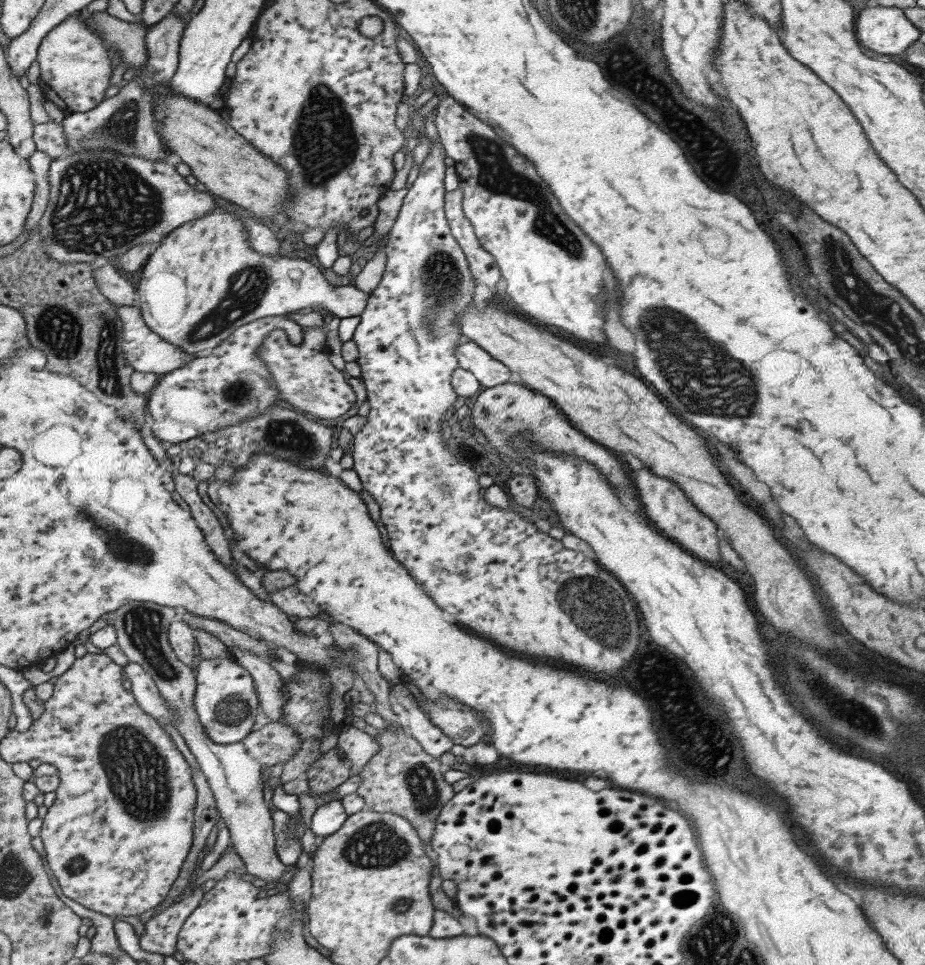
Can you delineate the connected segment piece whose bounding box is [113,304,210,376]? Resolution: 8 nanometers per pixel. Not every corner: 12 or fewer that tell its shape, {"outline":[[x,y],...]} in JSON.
{"outline":[[113,304],[135,372],[161,376],[196,357],[149,330],[135,306]]}

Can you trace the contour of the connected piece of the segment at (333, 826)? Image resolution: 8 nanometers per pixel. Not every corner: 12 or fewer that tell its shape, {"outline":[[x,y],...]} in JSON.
{"outline":[[335,798],[319,804],[309,830],[321,840],[347,818]]}

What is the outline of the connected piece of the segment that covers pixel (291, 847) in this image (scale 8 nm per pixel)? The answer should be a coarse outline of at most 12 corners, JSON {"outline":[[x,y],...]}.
{"outline":[[269,810],[274,850],[285,868],[295,865],[300,840],[288,832],[289,815]]}

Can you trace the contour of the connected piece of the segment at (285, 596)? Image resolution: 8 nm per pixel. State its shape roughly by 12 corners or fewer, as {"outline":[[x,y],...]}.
{"outline":[[297,588],[267,592],[281,612],[315,618],[320,607]]}

